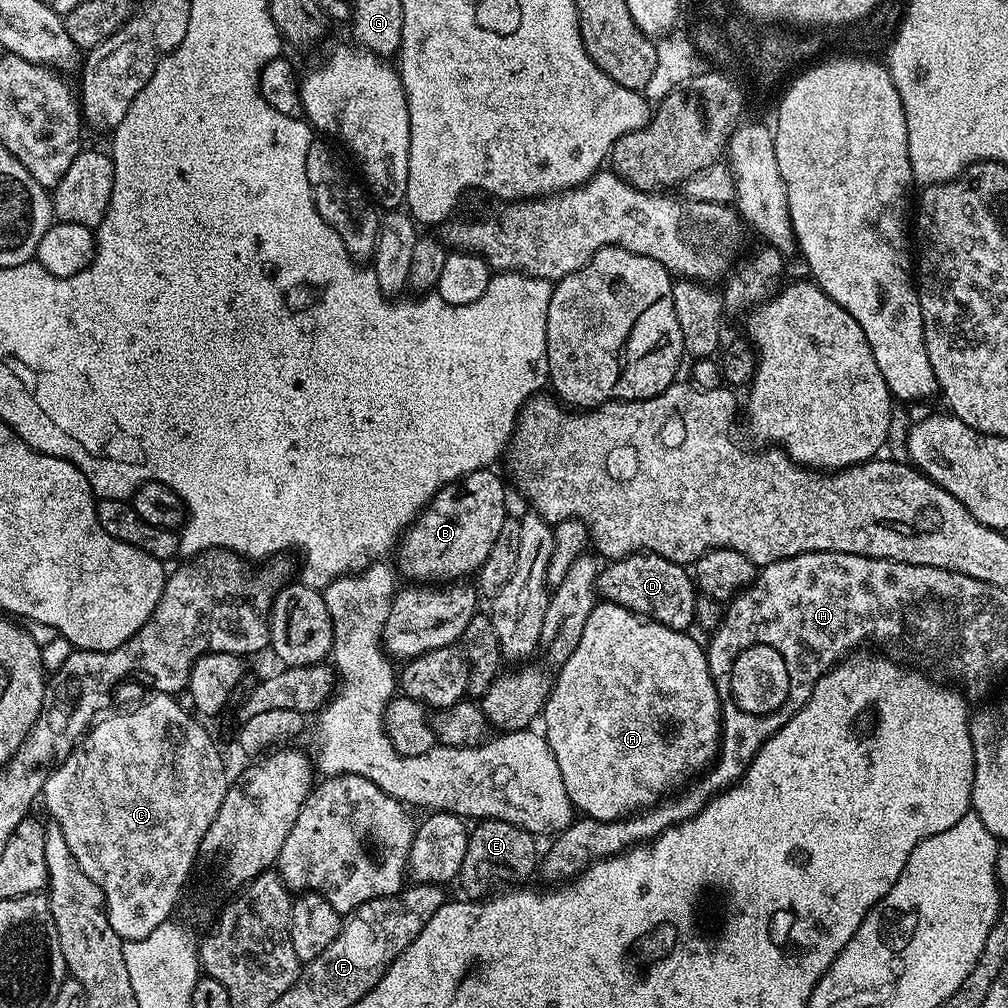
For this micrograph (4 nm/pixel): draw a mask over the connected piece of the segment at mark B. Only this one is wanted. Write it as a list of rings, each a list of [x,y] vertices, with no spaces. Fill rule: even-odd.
[[[492,470],[475,472],[469,476],[464,476],[461,480],[455,480],[452,484],[448,484],[428,503],[428,507],[417,516],[416,521],[408,525],[398,541],[398,556],[400,552],[400,568],[398,564],[398,572],[401,577],[409,576],[412,579],[409,581],[412,582],[456,582],[461,578],[468,578],[471,572],[472,575],[479,573],[482,562],[486,562],[486,554],[490,554],[490,546],[494,546],[494,538],[498,538],[498,530],[502,530],[502,522],[506,518],[506,512],[504,512],[504,484],[494,473],[495,471]]]

